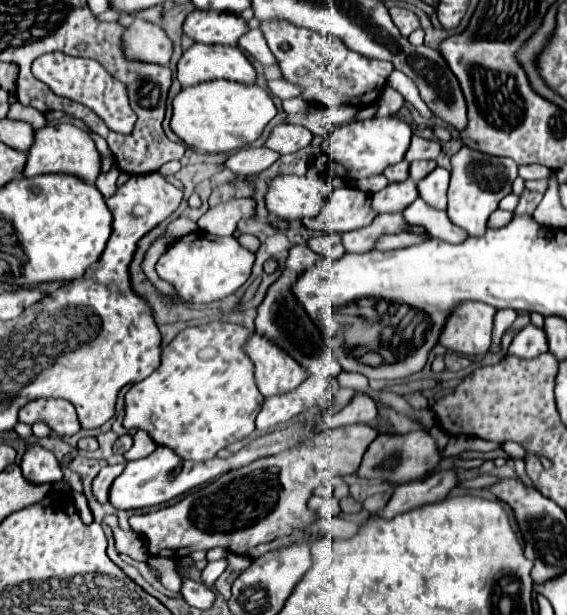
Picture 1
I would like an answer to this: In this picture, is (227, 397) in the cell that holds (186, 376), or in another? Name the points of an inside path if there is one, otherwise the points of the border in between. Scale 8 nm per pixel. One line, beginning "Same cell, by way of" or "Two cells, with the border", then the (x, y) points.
Same cell, by way of (207, 388)

